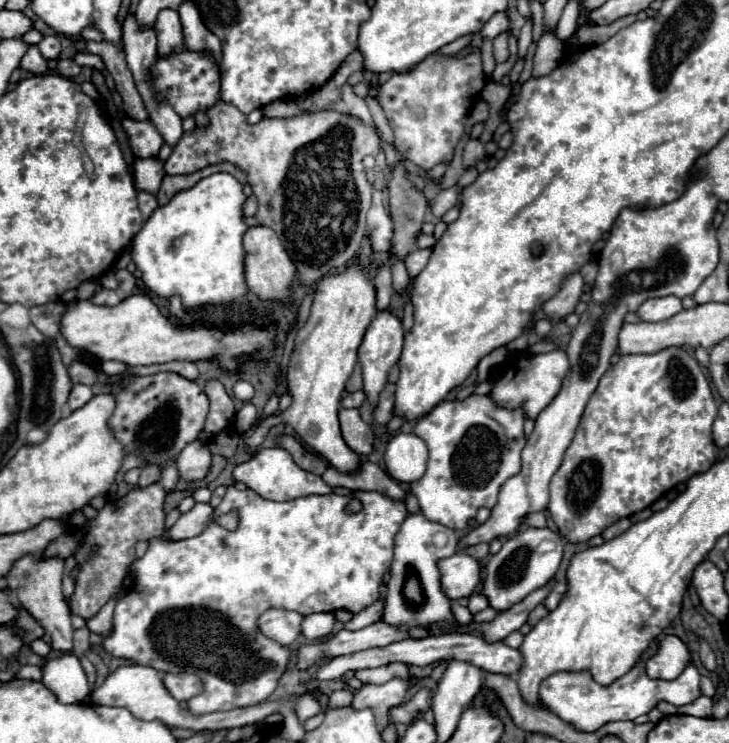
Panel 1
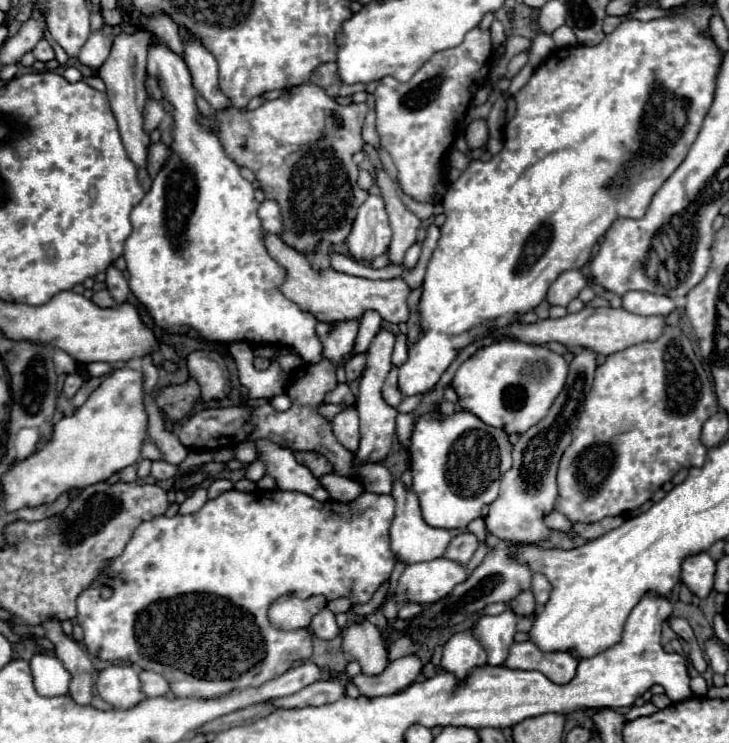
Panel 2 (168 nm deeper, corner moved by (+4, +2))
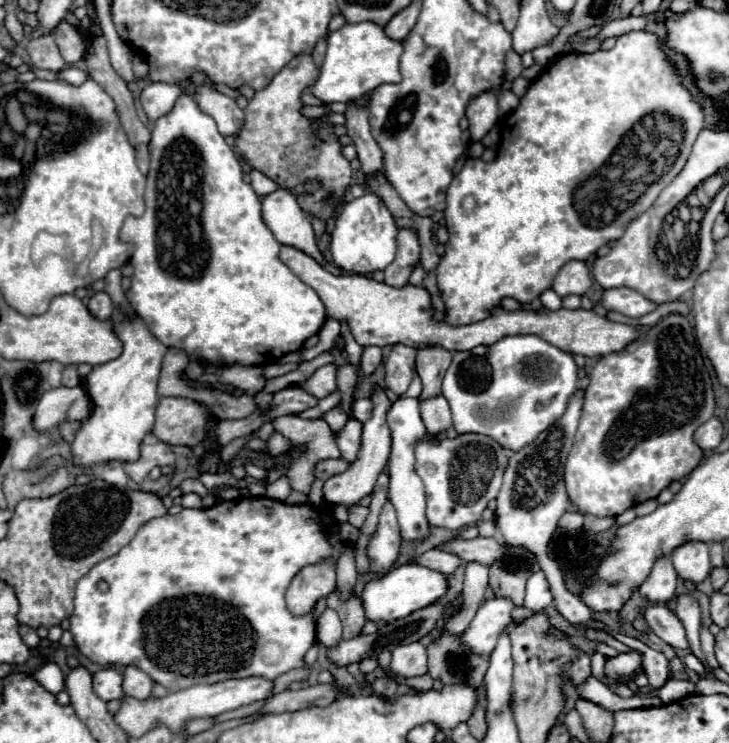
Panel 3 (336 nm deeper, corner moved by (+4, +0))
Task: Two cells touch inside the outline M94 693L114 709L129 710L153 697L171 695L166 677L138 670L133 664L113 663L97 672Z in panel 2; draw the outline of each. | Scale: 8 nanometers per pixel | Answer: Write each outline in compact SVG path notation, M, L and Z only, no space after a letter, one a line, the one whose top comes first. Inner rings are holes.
M113 663L97 672L94 693L114 709L129 710L149 700L133 664Z
M140 670L139 680L141 680L143 691L150 698L171 695L169 681L156 671Z

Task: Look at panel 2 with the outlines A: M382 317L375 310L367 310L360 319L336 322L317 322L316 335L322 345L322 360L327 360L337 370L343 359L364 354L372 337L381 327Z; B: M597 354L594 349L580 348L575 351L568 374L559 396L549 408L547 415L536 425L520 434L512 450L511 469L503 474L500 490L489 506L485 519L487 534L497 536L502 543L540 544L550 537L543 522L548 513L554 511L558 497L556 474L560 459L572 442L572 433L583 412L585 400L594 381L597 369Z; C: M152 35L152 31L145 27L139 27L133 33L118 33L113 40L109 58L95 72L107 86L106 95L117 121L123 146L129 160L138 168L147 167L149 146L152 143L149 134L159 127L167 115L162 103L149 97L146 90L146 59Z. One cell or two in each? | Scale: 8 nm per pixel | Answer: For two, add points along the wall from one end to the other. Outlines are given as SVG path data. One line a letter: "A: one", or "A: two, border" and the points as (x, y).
A: two, border (360, 319), (358, 331), (354, 338), (352, 354)
B: one
C: two, border (149, 97), (144, 103), (142, 110), (142, 128), (148, 134)

